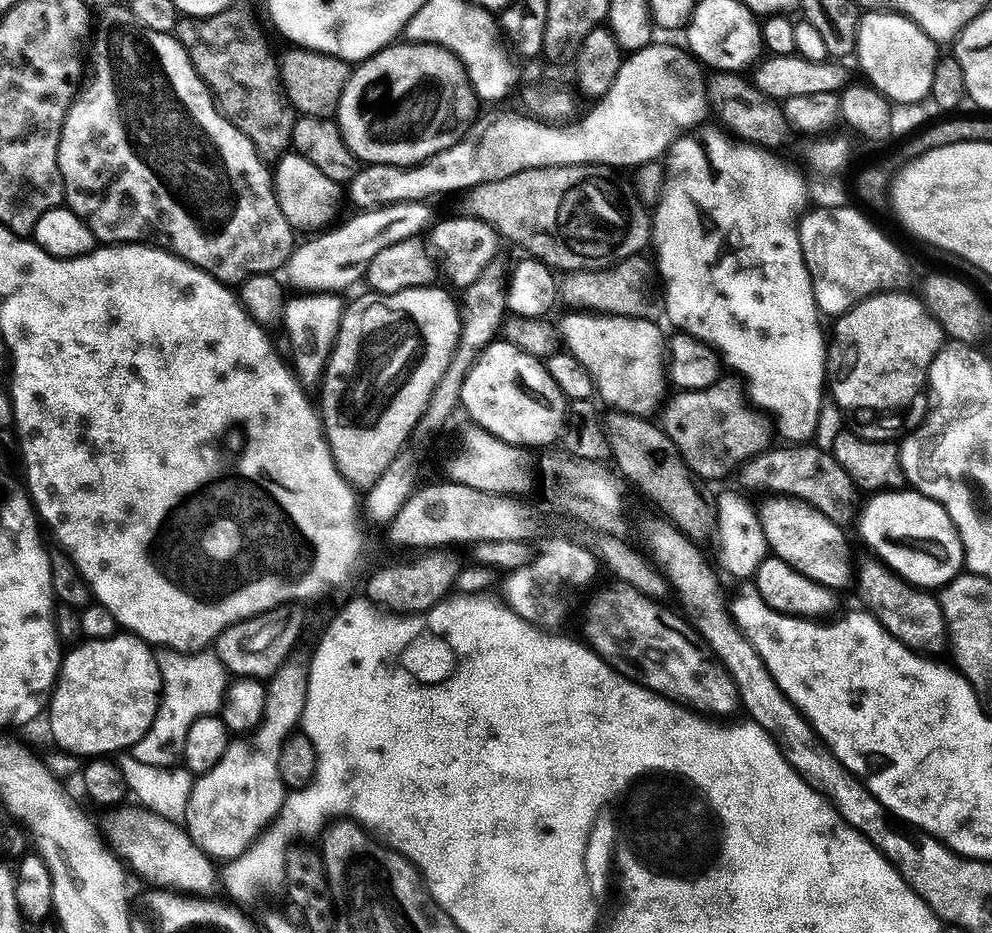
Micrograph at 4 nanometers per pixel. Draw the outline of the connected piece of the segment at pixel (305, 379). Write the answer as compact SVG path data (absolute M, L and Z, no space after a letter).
M305 292L294 296L293 300L292 297L285 299L282 321L282 329L292 347L290 364L301 384L316 386L324 378L324 367L328 364L332 347L336 345L346 304L335 292Z

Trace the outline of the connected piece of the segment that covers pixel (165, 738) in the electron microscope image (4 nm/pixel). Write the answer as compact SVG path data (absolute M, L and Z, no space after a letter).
M161 648L156 652L156 661L160 671L160 705L150 730L142 734L130 754L138 758L138 762L146 762L146 766L171 768L181 763L190 726L194 726L198 718L217 715L224 705L224 691L228 689L230 673L212 650L191 654Z

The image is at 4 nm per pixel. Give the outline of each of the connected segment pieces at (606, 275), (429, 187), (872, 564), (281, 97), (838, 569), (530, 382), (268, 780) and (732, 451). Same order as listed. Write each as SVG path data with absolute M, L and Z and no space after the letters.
M643 255L631 256L609 268L588 270L586 272L569 272L559 281L558 296L561 301L568 303L572 310L587 310L593 314L606 316L629 316L643 320L656 320L661 315L664 306L664 293L658 269L651 259L644 260Z
M653 42L637 52L627 53L622 66L618 66L614 86L610 86L610 90L606 90L606 94L595 101L596 106L575 122L557 126L528 114L518 116L514 112L508 112L497 120L481 119L473 123L468 133L454 142L454 146L434 154L421 164L369 164L361 167L355 178L347 181L346 196L348 194L357 204L357 209L365 210L412 201L428 202L432 200L431 196L440 196L443 192L464 194L482 182L498 182L502 178L510 178L510 174L518 174L531 168L557 168L563 164L604 164L607 168L617 170L635 170L641 164L659 161L672 147L672 143L691 133L695 124L702 123L710 116L705 73L700 73L701 65L683 47L680 48Z
M868 558L864 565L858 568L858 584L860 580L860 596L865 600L867 611L876 617L882 627L898 642L906 645L911 652L921 653L929 658L935 657L935 652L949 647L950 641L946 635L944 615L940 609L939 599L931 591L915 588L912 584L897 576L875 558Z
M233 6L227 8L225 12L219 12L213 16L197 16L195 18L181 19L181 24L174 28L174 35L180 44L188 51L190 62L194 66L194 70L202 78L202 82L206 82L206 86L212 92L213 98L216 100L216 107L219 108L220 113L224 115L234 126L238 126L238 130L242 130L242 134L246 134L246 138L250 138L250 142L254 142L254 150L262 157L265 162L275 162L284 155L285 152L292 148L292 131L294 130L294 122L298 115L295 108L288 101L288 95L284 93L284 83L280 81L280 65L277 57L272 56L272 52L268 49L268 44L264 41L263 36L259 30L256 29L255 24L248 18L244 12L239 12L239 7Z
M787 497L767 500L766 504L759 505L758 513L771 555L782 558L782 562L794 566L798 574L827 588L841 590L851 580L853 583L852 548L848 545L848 536L841 525L800 500Z
M497 338L480 351L469 368L462 382L459 407L468 411L475 427L484 428L508 444L519 444L529 450L537 450L543 444L555 445L559 441L560 431L564 428L566 401L562 390L558 390L558 386L550 378L544 361L518 350L518 346L510 346L510 342L503 338Z
M284 663L267 681L264 719L251 739L229 739L226 754L222 754L218 766L199 773L192 781L183 823L193 842L217 861L231 862L243 856L284 806L286 789L278 770L278 758L288 737L304 719L308 693L307 667L303 663L292 663Z
M721 378L709 388L693 392L673 391L663 401L658 416L660 427L670 442L674 442L693 477L701 481L720 480L731 472L733 475L741 464L759 456L770 444L768 438L772 432L769 419L749 404L745 389L735 379L732 380Z

